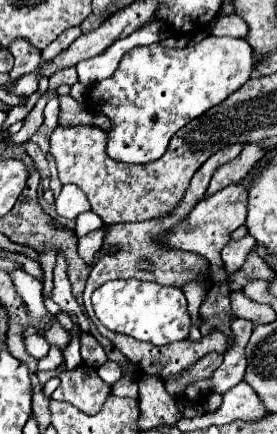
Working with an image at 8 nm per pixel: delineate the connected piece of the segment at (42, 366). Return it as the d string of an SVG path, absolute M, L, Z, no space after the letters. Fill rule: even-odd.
M53 346L53 348L51 348L51 352L49 352L43 360L39 360L39 362L37 362L37 368L39 368L39 370L55 370L55 368L61 364L61 360L63 360L61 350Z

